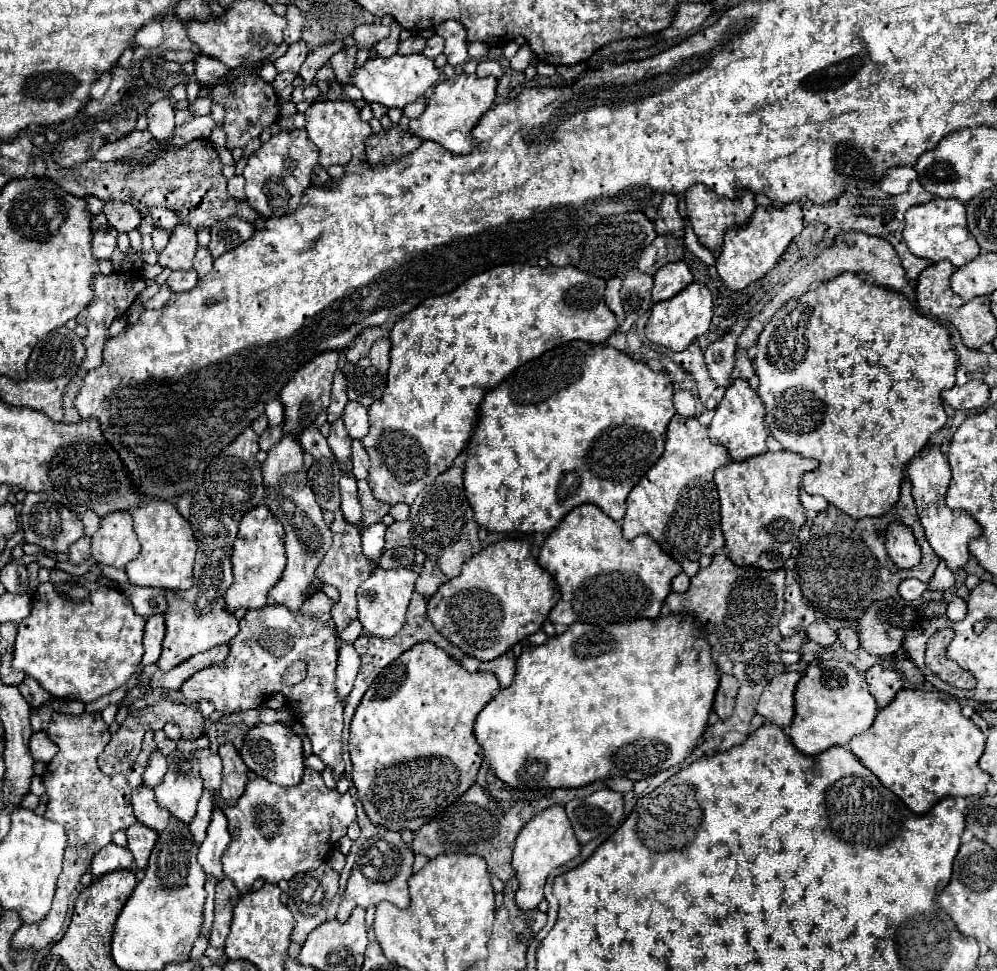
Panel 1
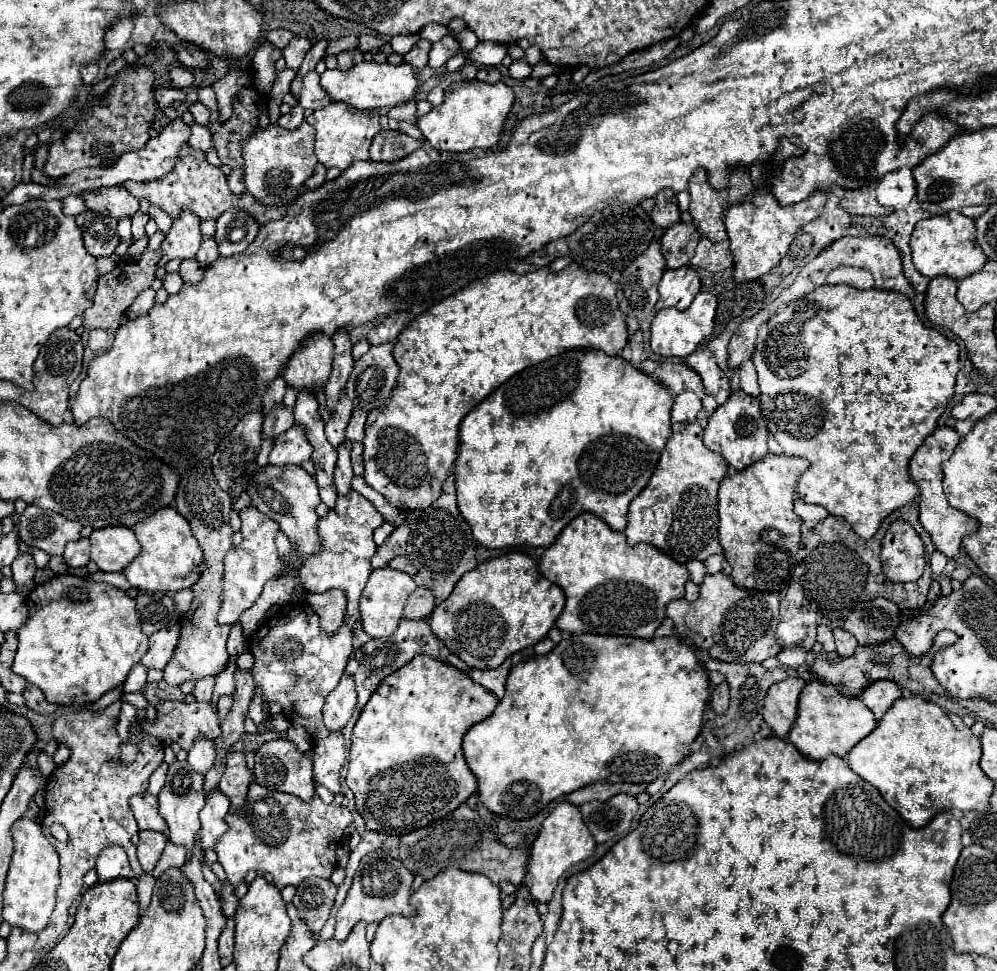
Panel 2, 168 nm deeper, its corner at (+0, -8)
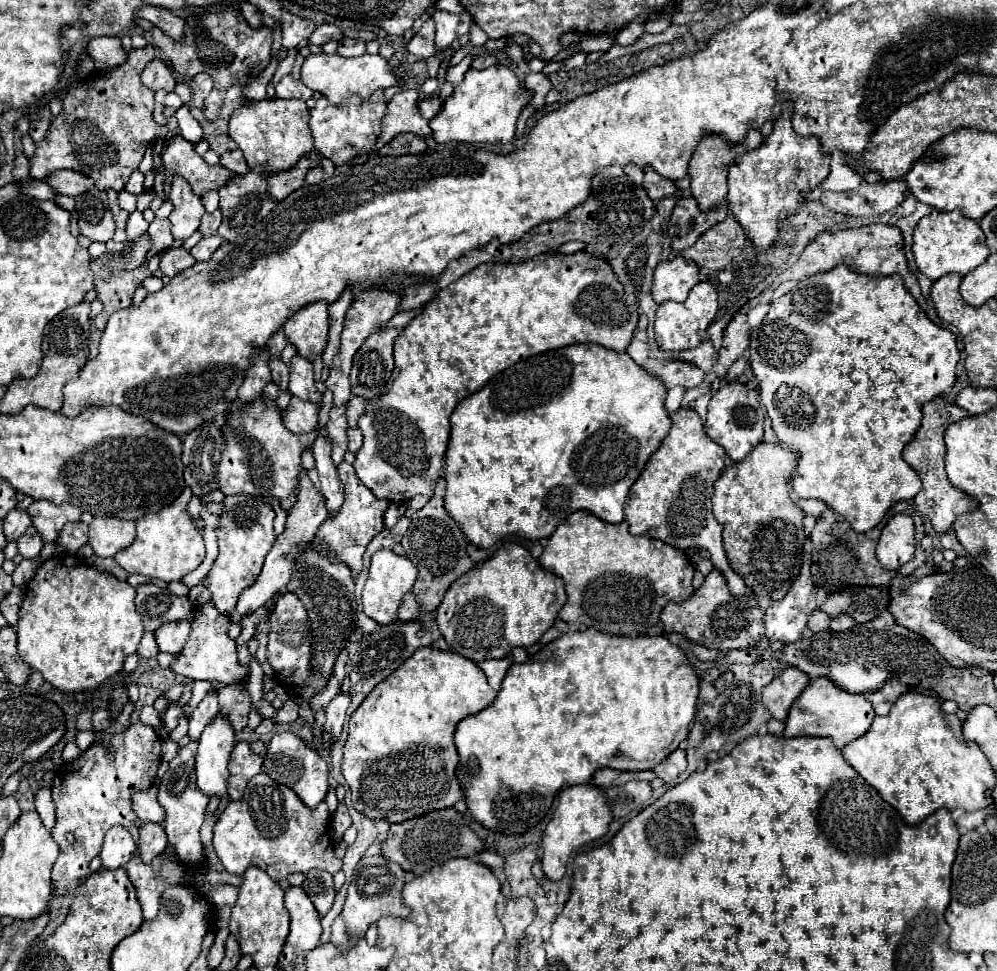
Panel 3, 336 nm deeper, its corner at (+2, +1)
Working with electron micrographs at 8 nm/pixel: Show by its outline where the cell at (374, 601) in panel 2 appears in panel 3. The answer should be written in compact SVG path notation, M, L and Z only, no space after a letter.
M382 549L382 551L374 553L372 565L370 565L370 571L368 571L368 581L366 581L364 591L362 591L364 613L380 625L394 623L398 619L396 613L398 613L400 599L412 589L412 585L416 581L416 573L418 573L418 569L414 567L414 563L408 557L400 557L390 549Z

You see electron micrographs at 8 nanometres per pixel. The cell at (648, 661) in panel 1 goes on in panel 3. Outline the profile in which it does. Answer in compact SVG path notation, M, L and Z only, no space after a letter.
M586 629L586 631L574 631L566 633L546 647L542 647L534 657L530 657L526 663L512 663L512 669L508 669L502 689L498 691L496 701L486 707L484 711L470 715L458 723L454 743L460 755L456 775L460 779L460 785L464 789L468 809L472 811L474 819L486 825L488 829L502 831L502 833L524 833L526 829L534 827L544 813L550 809L554 795L566 787L566 785L576 785L576 783L586 783L590 777L590 769L600 769L600 767L610 767L618 771L646 771L654 769L660 761L664 761L672 751L678 749L678 745L688 737L690 723L694 719L696 711L696 701L698 701L698 685L700 677L690 665L686 653L678 647L672 645L666 635L639 635L638 637L618 637L618 635L606 635L596 629Z

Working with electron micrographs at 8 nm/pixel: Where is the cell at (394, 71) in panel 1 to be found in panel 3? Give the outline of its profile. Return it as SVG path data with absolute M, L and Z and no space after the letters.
M316 53L310 55L304 65L302 65L302 83L306 87L310 87L312 91L322 93L328 101L332 103L340 103L342 99L350 99L350 97L362 97L368 99L374 91L384 91L388 87L394 87L398 83L396 73L392 71L388 59L380 57L380 55L360 55L360 57L342 57L342 55L324 55L324 53Z

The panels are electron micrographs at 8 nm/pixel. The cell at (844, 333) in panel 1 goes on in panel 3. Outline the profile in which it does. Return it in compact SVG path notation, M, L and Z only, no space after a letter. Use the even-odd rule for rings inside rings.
M844 263L836 265L834 269L830 269L826 273L818 273L818 275L812 275L812 277L800 281L794 291L786 293L784 297L780 297L778 301L772 303L770 313L762 319L762 325L752 331L752 337L750 337L752 363L750 363L750 367L752 367L752 371L758 379L760 399L764 403L766 411L768 411L768 417L772 419L772 429L774 429L776 437L782 443L790 445L792 449L796 449L800 453L798 467L796 467L796 473L792 477L794 493L802 499L820 499L820 501L824 501L828 507L832 507L836 513L840 513L856 533L866 533L884 519L886 511L896 501L912 499L922 487L920 477L916 475L916 471L912 471L912 467L902 459L902 449L906 447L906 443L914 437L914 433L920 427L924 403L928 403L930 399L942 397L956 381L956 363L960 359L960 351L956 347L956 337L954 337L952 331L934 325L924 315L924 311L918 307L914 297L906 291L900 275L890 275L890 277L876 279L876 277L870 277L870 275L854 273ZM770 313L790 313L796 319L772 319Z

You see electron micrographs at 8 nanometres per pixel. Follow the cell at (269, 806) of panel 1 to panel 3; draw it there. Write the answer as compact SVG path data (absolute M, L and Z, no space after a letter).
M260 773L248 783L244 797L240 801L230 801L222 811L222 815L218 817L214 825L214 851L224 869L236 875L242 875L248 869L248 865L256 861L262 861L266 865L266 873L274 881L286 879L292 873L306 873L310 869L324 869L328 873L336 873L340 871L342 861L334 853L328 829L330 829L330 811L324 801L316 809L308 809L290 787L276 785L266 773Z

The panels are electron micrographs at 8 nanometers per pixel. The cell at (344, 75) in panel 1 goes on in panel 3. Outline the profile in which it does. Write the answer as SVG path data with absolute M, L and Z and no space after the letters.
M342 39L342 41L338 43L338 53L344 55L344 57L364 55L364 53L366 53L364 41L360 41L360 39Z

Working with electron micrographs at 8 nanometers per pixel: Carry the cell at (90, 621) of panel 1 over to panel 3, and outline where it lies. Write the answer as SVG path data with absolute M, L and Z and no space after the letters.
M60 555L44 561L32 581L26 585L24 601L18 613L20 619L16 633L20 659L34 671L40 671L44 681L48 681L58 691L80 693L98 687L122 669L124 659L136 653L142 639L144 627L134 607L134 595L136 589L132 585L116 579L110 573L92 569L81 558Z

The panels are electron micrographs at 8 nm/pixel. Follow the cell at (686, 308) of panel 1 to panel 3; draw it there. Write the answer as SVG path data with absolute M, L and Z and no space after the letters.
M698 283L692 287L692 293L684 303L672 303L664 301L656 309L656 321L654 321L654 333L656 333L656 343L664 351L682 351L682 349L692 349L700 345L702 335L706 327L712 323L718 311L718 301L716 301L716 289L710 283Z

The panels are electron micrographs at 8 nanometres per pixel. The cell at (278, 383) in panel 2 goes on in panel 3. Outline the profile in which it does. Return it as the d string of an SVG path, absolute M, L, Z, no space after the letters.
M282 331L274 333L274 335L268 339L270 359L272 359L272 357L280 357L280 355L282 355L282 351L284 351L284 347L286 347L286 337L284 337L284 333L282 333Z

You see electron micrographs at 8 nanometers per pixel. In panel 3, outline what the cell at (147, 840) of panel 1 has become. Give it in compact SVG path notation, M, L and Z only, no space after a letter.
M144 823L140 827L140 857L144 863L150 863L158 853L162 853L166 849L168 841L166 841L166 833L162 829L162 825L156 823Z

